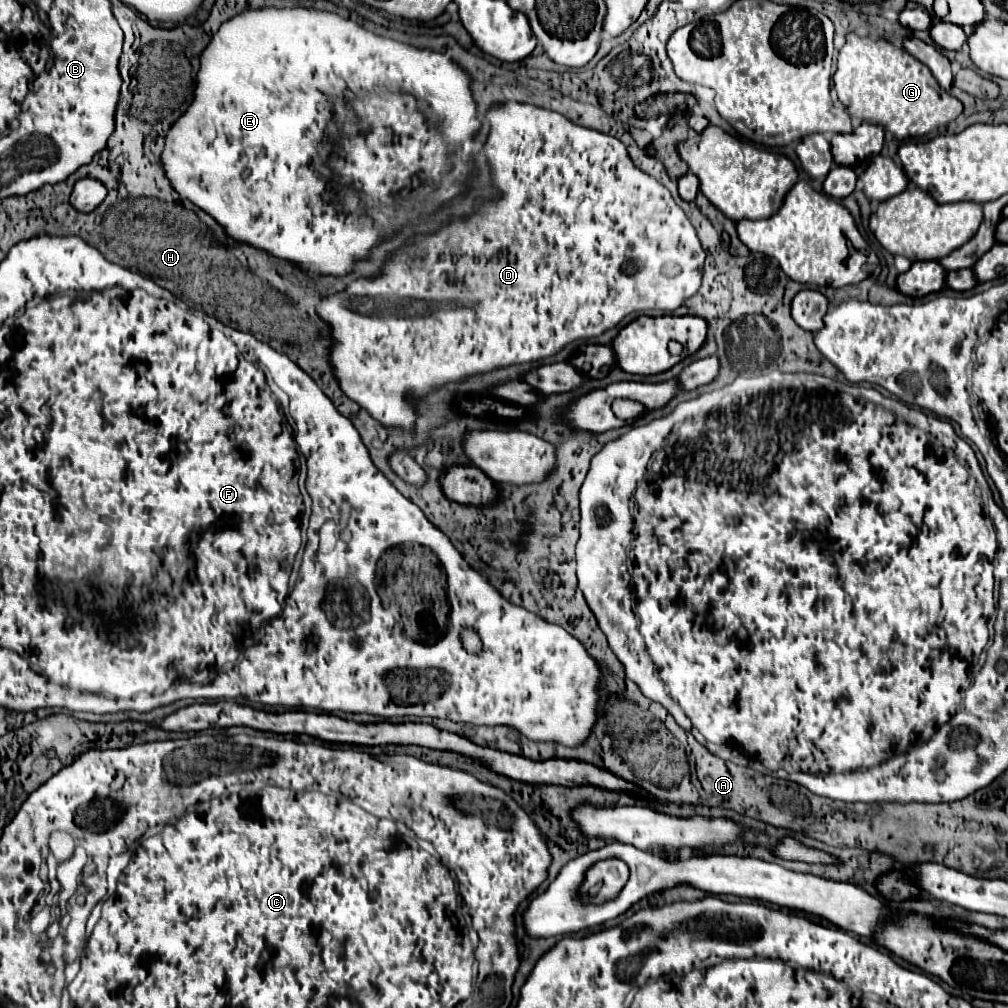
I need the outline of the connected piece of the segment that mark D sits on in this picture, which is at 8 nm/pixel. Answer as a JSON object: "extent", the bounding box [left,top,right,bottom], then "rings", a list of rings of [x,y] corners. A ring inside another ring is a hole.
{"extent":[318,102,706,428],"rings":[[[506,102],[502,106],[494,106],[490,110],[488,118],[490,118],[492,130],[490,130],[488,144],[484,146],[484,154],[492,166],[494,182],[502,190],[504,198],[498,204],[484,206],[480,216],[474,216],[468,222],[456,222],[456,224],[448,226],[446,230],[438,232],[436,236],[420,240],[418,248],[422,248],[422,250],[418,250],[418,254],[412,254],[412,258],[414,258],[412,266],[408,266],[408,268],[402,266],[402,270],[388,272],[386,290],[382,288],[382,280],[356,280],[344,290],[344,296],[328,296],[322,300],[322,304],[318,308],[318,314],[322,314],[322,318],[326,318],[326,322],[330,322],[332,334],[336,340],[328,358],[330,358],[330,364],[334,366],[336,378],[340,380],[340,388],[344,390],[344,394],[348,398],[352,398],[356,404],[366,408],[384,426],[400,426],[400,428],[414,426],[416,410],[404,400],[404,394],[410,390],[422,394],[422,392],[434,390],[440,384],[460,380],[470,374],[480,374],[480,372],[488,372],[492,368],[524,364],[526,360],[540,360],[540,358],[552,356],[572,340],[600,336],[602,332],[614,328],[624,316],[628,316],[632,312],[646,312],[646,310],[672,312],[672,310],[680,308],[684,304],[684,300],[694,296],[700,288],[706,252],[700,246],[694,226],[690,224],[690,220],[686,218],[682,208],[672,200],[670,192],[656,178],[644,174],[642,170],[638,170],[632,164],[632,160],[620,140],[616,140],[608,134],[602,134],[598,130],[576,126],[558,112],[534,108],[530,104]],[[480,240],[486,240],[486,242],[500,240],[504,244],[504,248],[498,254],[494,254],[488,262],[484,262],[482,260],[484,242],[480,242]]]}

